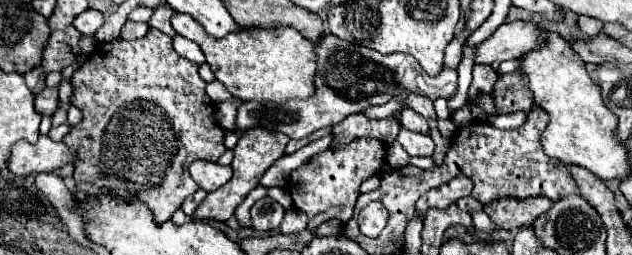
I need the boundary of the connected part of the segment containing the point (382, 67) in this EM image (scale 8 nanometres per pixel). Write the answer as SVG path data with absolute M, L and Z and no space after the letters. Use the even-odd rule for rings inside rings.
M325 34L321 42L315 46L317 52L317 76L315 86L317 92L307 100L291 100L287 104L259 104L245 102L241 112L237 114L237 130L249 128L265 128L273 132L287 134L289 138L305 138L319 128L331 128L339 124L349 114L357 114L371 104L385 104L393 96L397 96L403 88L423 94L431 100L437 98L453 98L457 92L457 70L445 68L439 76L429 76L421 70L419 62L409 54L379 54L359 44L351 44L339 40L333 34Z

